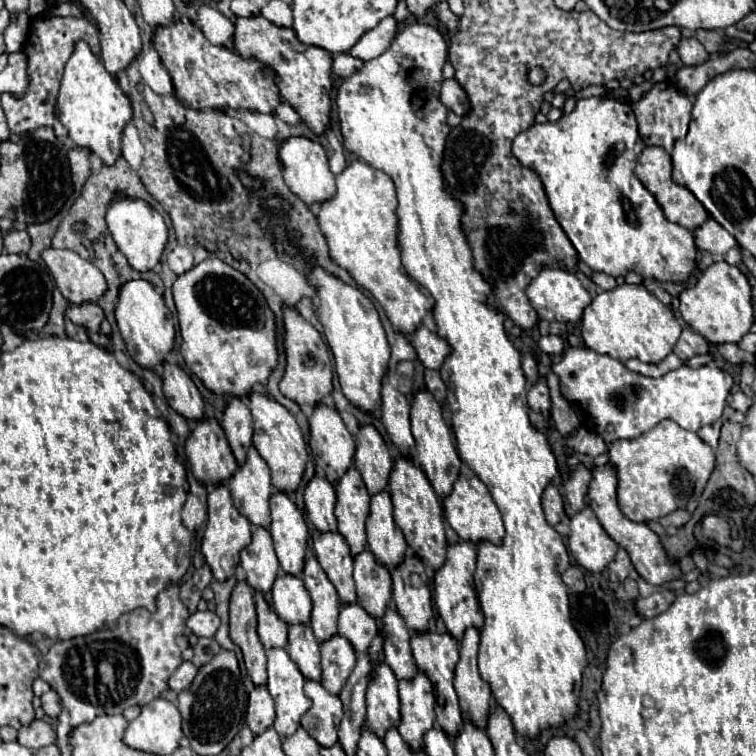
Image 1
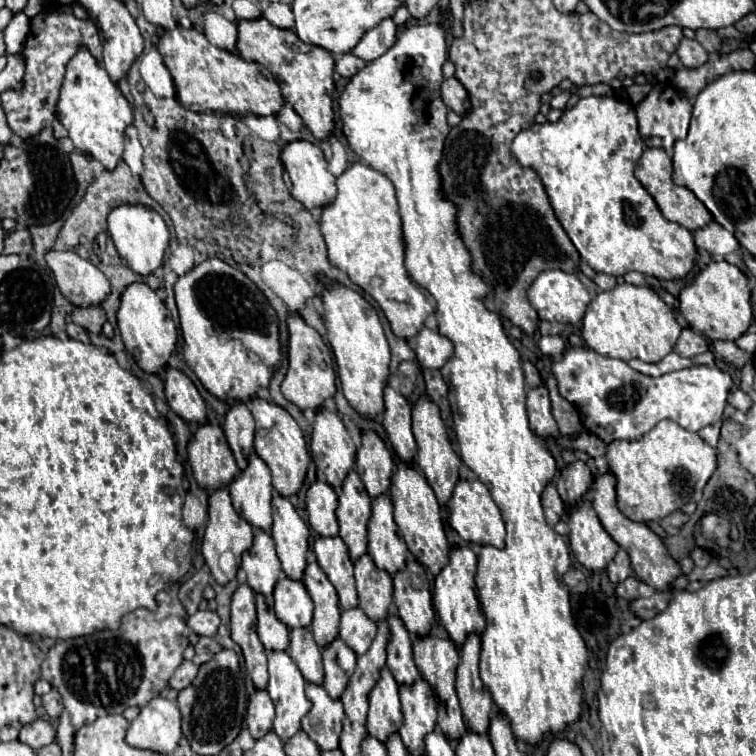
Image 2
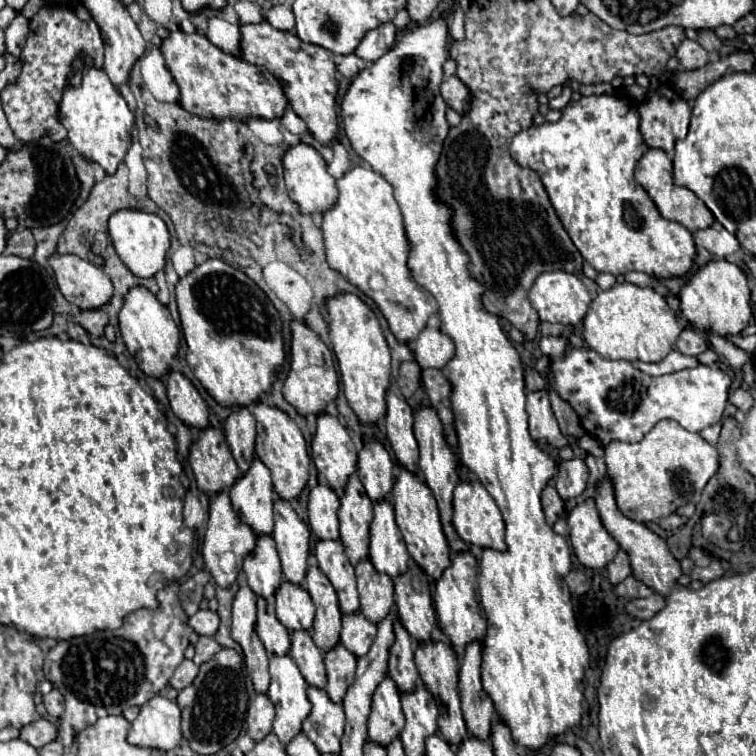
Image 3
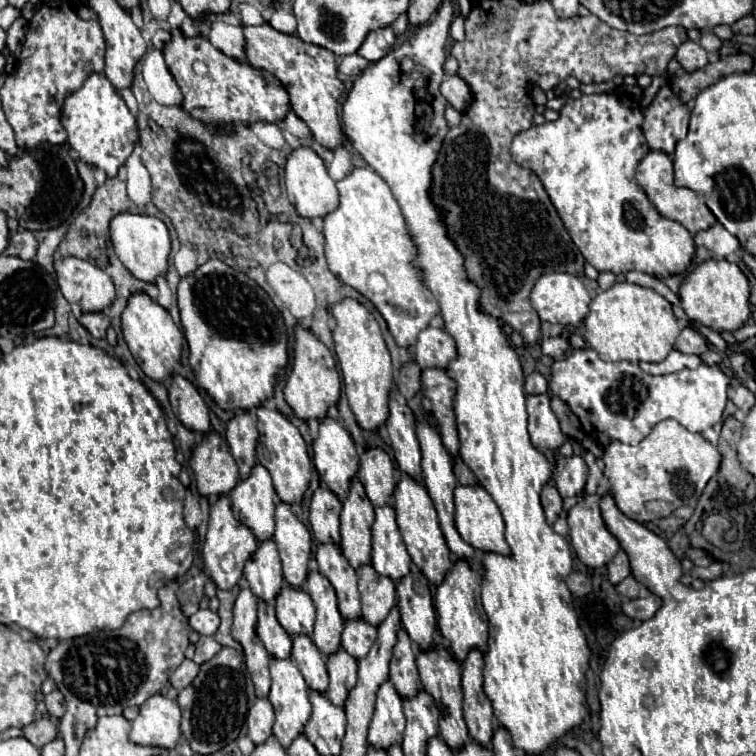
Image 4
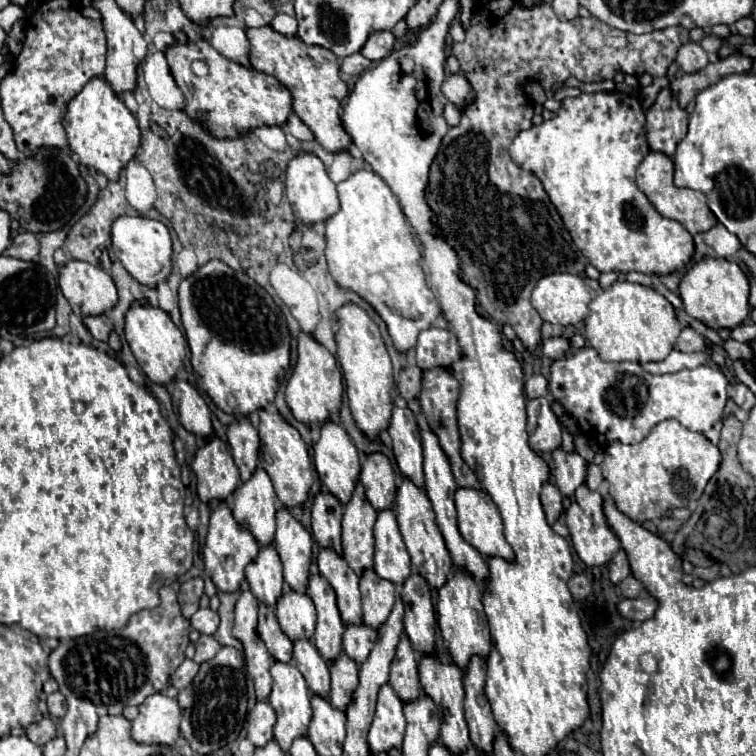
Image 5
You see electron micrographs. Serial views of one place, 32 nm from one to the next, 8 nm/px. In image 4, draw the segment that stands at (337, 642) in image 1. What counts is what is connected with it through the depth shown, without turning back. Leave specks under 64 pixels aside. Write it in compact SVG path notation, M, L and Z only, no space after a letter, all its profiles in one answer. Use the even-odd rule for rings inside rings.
M338 648L334 654L326 656L326 668L330 676L326 696L332 704L344 706L348 690L356 684L356 658L348 656L344 648Z

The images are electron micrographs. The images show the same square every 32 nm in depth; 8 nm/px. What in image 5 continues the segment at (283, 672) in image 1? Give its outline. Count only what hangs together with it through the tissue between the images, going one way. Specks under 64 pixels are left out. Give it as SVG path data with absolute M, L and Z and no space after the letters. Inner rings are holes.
M274 662L272 668L272 692L270 692L270 704L276 712L276 726L274 726L274 738L280 744L284 752L290 750L292 742L300 736L306 736L308 722L312 718L312 708L310 708L310 692L304 682L304 676L292 662Z

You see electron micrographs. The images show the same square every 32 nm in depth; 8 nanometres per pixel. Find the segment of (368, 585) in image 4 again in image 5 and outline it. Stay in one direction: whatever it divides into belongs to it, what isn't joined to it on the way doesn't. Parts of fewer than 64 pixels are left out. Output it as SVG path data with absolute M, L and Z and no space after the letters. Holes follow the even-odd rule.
M366 568L360 574L360 592L362 592L362 612L364 612L364 624L370 628L378 628L388 618L396 594L394 584L390 580L384 580L376 576L372 568Z

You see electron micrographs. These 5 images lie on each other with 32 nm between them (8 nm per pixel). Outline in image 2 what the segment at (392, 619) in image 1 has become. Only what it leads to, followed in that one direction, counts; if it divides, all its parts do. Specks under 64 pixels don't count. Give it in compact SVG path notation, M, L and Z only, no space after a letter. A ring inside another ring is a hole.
M388 614L386 620L388 620L388 630L390 630L390 642L386 648L386 654L388 654L386 666L390 668L398 684L412 684L420 676L420 672L412 658L410 632L406 630L400 616Z

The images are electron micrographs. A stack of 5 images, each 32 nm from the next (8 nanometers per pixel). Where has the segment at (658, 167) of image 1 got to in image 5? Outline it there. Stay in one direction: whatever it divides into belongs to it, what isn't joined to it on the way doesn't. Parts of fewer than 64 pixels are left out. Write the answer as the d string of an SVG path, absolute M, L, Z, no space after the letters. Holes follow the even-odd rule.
M650 152L638 166L638 174L636 174L638 188L648 196L648 200L654 204L654 208L664 218L680 222L690 234L706 232L714 224L718 224L718 220L712 214L712 210L706 206L706 196L702 192L694 192L690 188L676 188L676 185L672 182L675 171L672 157L662 154L662 152Z

